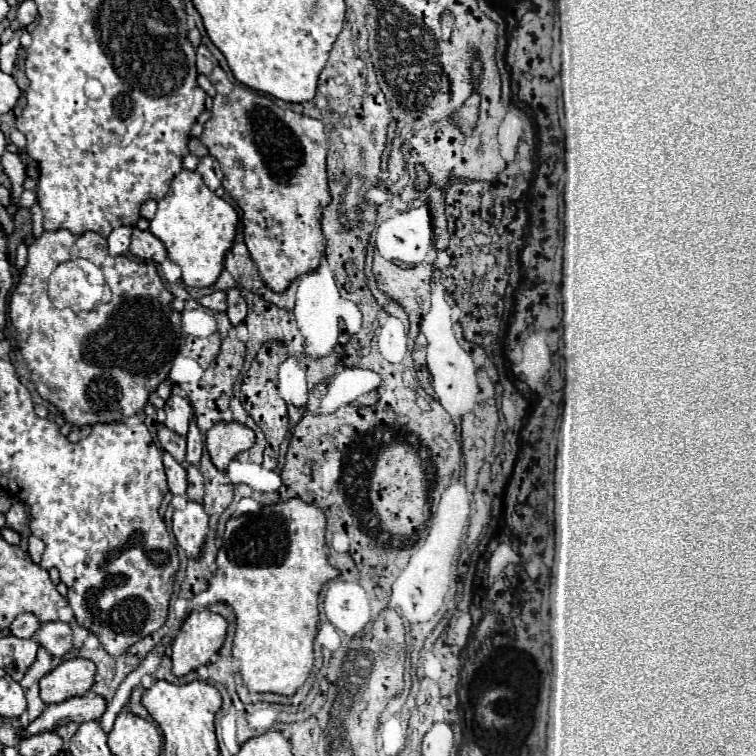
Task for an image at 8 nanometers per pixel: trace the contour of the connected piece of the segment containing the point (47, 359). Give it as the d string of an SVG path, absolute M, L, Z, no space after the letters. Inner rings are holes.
M68 230L44 232L28 246L28 264L20 274L20 282L10 296L10 320L16 328L18 348L28 364L30 380L34 382L38 394L54 404L64 418L72 424L72 430L82 426L94 426L98 422L124 420L138 414L150 398L150 392L168 376L172 360L178 354L178 344L182 336L180 312L172 306L174 296L162 284L162 278L154 264L132 260L128 256L110 256L108 242L104 236L86 232L74 236ZM74 258L86 258L96 264L112 290L112 300L90 312L74 314L72 310L58 310L48 298L48 278L60 262Z

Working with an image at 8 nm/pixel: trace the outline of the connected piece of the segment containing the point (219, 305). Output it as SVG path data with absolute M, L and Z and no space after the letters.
M212 292L204 298L200 298L200 304L214 312L226 312L226 292Z

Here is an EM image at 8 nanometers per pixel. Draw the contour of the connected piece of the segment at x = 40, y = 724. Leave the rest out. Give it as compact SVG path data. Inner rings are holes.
M86 694L86 696L76 696L70 700L64 700L60 704L50 704L46 710L30 722L22 736L34 736L46 730L54 730L58 726L64 726L68 722L88 722L88 720L98 720L106 712L106 698L98 694Z

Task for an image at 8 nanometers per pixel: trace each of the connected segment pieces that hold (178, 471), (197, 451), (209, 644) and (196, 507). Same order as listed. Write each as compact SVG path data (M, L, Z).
M168 452L164 454L164 468L168 474L168 488L172 494L186 494L188 488L188 476L186 476L186 468L182 464L178 464Z
M190 422L190 430L188 430L188 452L186 452L186 464L200 466L202 448L204 448L204 442L202 442L200 430L198 430L196 422Z
M208 608L194 610L182 624L180 634L172 642L172 672L176 676L186 676L222 648L226 640L228 622Z
M188 502L184 510L176 510L172 530L178 546L186 552L186 556L198 560L202 556L204 540L208 534L208 518L204 508L196 502Z

